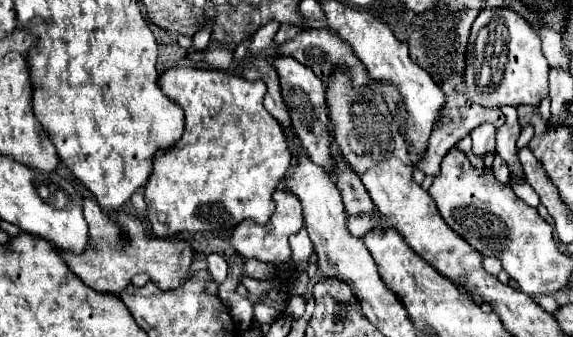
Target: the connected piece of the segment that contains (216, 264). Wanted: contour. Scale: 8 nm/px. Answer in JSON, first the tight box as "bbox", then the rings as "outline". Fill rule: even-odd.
{"bbox":[206,253,228,283],"outline":[[[210,253],[210,255],[206,255],[206,261],[208,261],[208,271],[210,271],[212,279],[216,283],[222,283],[226,279],[226,269],[228,269],[226,259],[218,253]]]}

